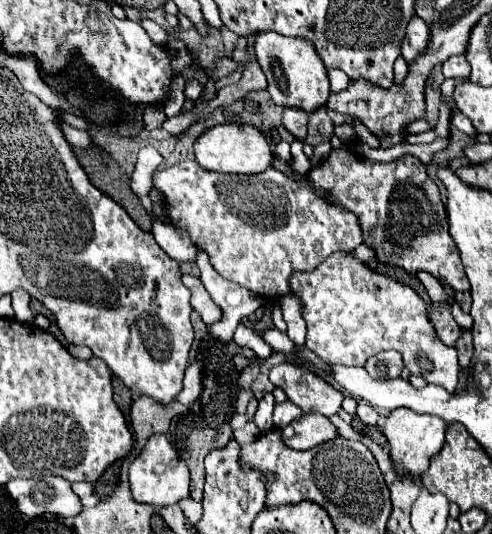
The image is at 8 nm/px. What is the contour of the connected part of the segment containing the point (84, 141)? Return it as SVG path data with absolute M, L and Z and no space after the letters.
M61 122L61 132L65 134L65 138L69 140L69 144L75 144L75 146L81 146L81 148L87 148L91 144L91 138L85 130L77 130L73 128L71 124L65 124Z

